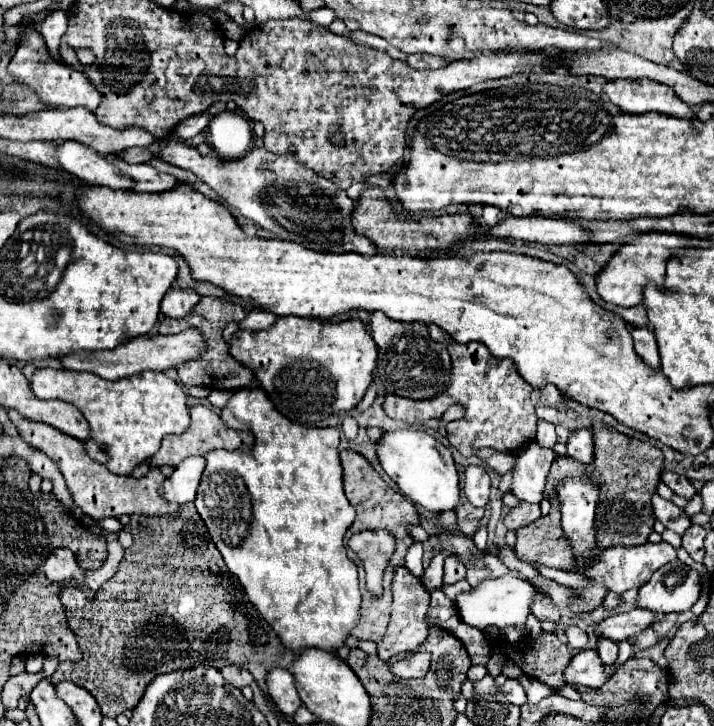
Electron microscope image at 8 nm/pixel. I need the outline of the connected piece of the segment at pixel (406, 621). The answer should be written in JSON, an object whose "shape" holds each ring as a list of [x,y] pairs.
{"shape":[[[397,568],[395,570],[395,578],[391,584],[393,590],[393,604],[391,604],[391,620],[387,626],[387,632],[383,636],[381,642],[377,642],[377,656],[381,660],[391,660],[393,654],[407,654],[407,652],[415,652],[417,646],[427,638],[427,620],[425,620],[425,612],[429,608],[429,592],[425,590],[425,586],[421,584],[421,580],[417,580],[415,576],[409,576],[409,570],[405,568]]]}

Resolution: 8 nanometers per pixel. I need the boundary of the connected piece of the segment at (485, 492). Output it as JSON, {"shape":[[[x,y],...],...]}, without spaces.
{"shape":[[[471,464],[465,468],[463,492],[473,506],[485,506],[489,502],[489,488],[491,488],[491,480],[483,470],[483,466]]]}

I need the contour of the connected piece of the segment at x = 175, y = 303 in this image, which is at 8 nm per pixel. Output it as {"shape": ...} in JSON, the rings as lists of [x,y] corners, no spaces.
{"shape":[[[171,288],[161,300],[161,312],[169,318],[181,318],[193,310],[193,306],[199,302],[199,298],[201,296],[191,288],[187,288],[187,290]]]}

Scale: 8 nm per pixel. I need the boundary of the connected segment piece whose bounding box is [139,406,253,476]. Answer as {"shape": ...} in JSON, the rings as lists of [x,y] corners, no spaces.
{"shape":[[[191,406],[189,408],[189,416],[191,416],[191,424],[189,424],[189,428],[183,432],[183,434],[179,434],[179,436],[165,436],[165,440],[163,440],[163,444],[161,444],[161,452],[157,452],[149,462],[145,462],[145,464],[139,464],[139,468],[143,470],[143,476],[151,470],[151,468],[155,468],[155,466],[161,466],[161,464],[169,464],[169,466],[177,466],[181,460],[185,460],[185,458],[189,458],[189,456],[201,456],[201,454],[205,454],[205,452],[209,452],[209,450],[215,450],[215,448],[225,448],[225,450],[237,450],[239,446],[245,446],[245,444],[253,444],[253,434],[247,434],[247,432],[237,432],[237,430],[233,430],[233,428],[227,428],[223,422],[221,422],[221,418],[219,418],[219,414],[217,412],[213,412],[211,408],[205,408],[205,406]]]}

